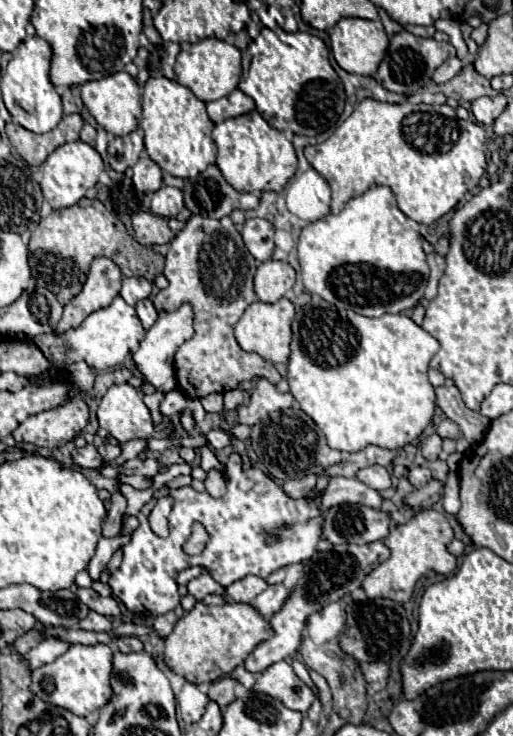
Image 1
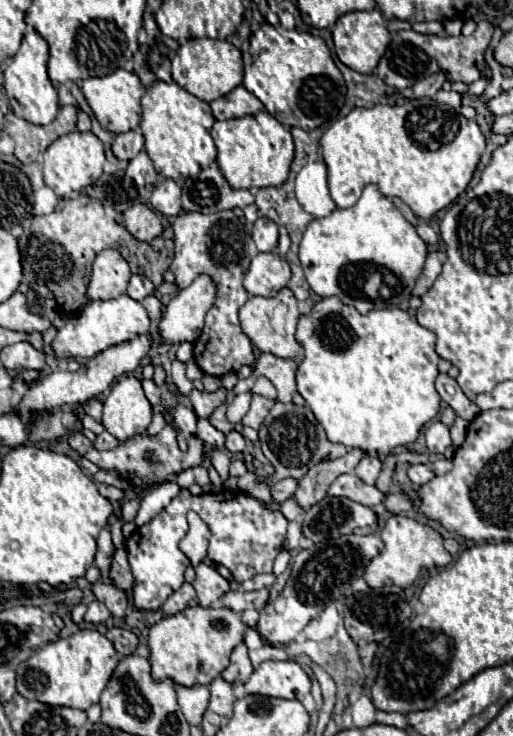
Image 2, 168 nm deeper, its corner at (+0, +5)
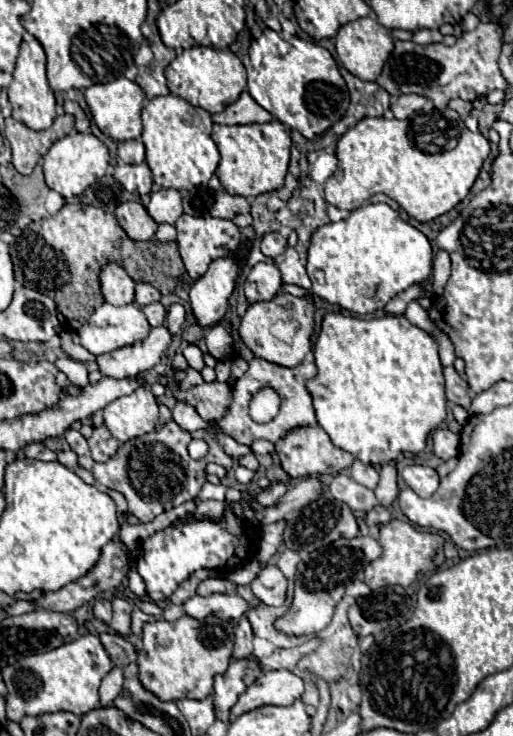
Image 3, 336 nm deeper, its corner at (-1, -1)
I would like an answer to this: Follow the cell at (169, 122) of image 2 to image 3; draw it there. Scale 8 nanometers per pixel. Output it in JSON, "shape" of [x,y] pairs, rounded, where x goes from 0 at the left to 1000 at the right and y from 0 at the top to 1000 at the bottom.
{"shape":[[[343,129],[300,132],[277,148],[277,194],[285,200],[285,221],[296,232],[296,243],[316,257],[374,257],[417,238],[429,208],[413,192],[413,159],[390,145],[374,145],[366,137]]]}

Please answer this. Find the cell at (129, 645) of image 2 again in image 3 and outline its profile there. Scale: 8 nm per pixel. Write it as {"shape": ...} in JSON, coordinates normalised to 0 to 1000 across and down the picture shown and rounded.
{"shape":[[[199,860],[195,871],[203,876],[203,882],[211,885],[214,895],[222,904],[230,906],[246,906],[253,898],[265,898],[265,885],[261,879],[238,865],[238,863],[222,863],[222,860]]]}

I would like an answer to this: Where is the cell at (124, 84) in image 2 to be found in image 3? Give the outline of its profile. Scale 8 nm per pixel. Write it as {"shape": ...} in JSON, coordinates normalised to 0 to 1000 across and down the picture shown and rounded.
{"shape":[[[230,105],[218,113],[172,118],[164,124],[164,129],[168,129],[172,148],[203,183],[218,186],[222,192],[250,192],[250,189],[273,186],[273,181],[277,181],[273,151],[281,143],[281,124],[273,121],[273,115],[265,115],[261,110],[250,110],[246,105]]]}

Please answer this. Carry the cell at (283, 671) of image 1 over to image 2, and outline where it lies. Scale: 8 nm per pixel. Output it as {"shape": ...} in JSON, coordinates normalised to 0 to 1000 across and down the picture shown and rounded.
{"shape":[[[571,895],[517,898],[485,920],[485,925],[478,928],[478,939],[591,952],[595,944],[606,942],[606,925],[591,906]]]}

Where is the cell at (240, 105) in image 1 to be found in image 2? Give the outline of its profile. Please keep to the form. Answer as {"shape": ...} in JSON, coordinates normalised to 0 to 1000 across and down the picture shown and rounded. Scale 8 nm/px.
{"shape":[[[474,115],[458,118],[450,126],[419,135],[407,140],[415,148],[419,162],[458,162],[458,159],[478,159],[478,156],[497,156],[501,151],[513,148],[513,140],[485,126]]]}

